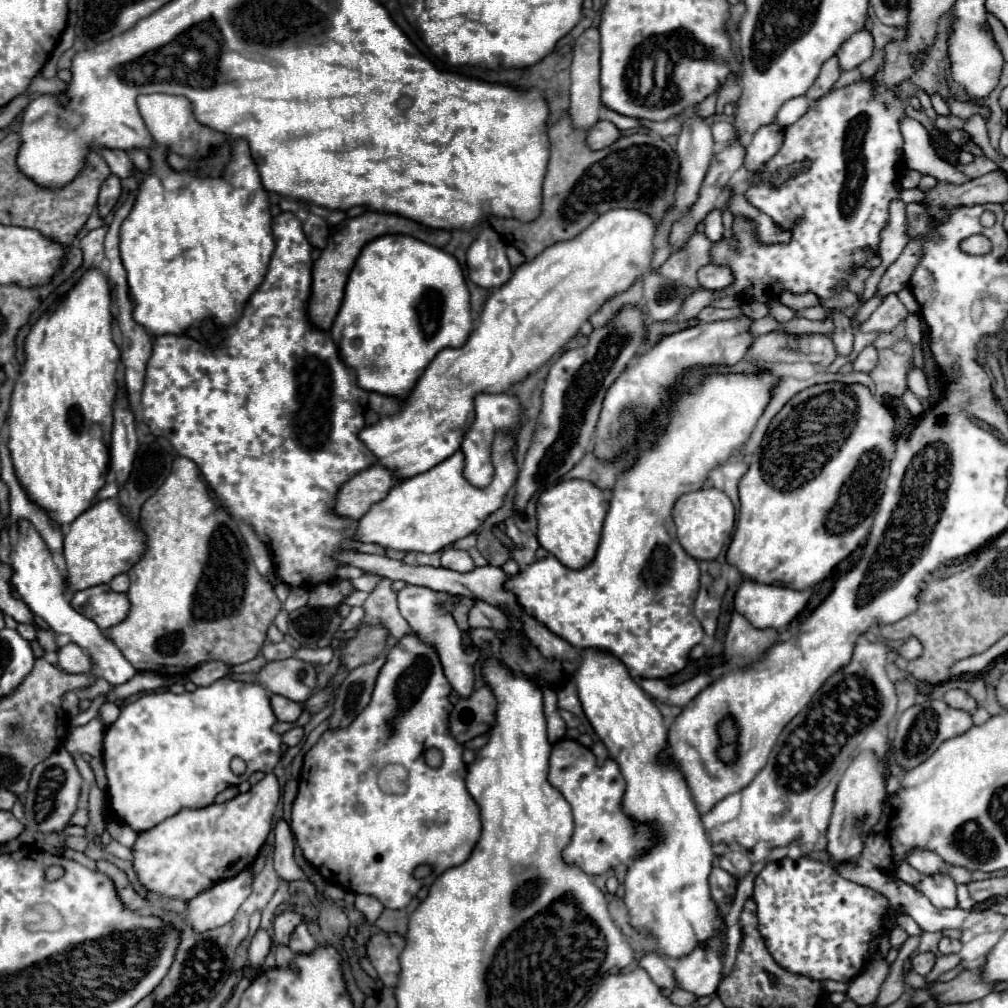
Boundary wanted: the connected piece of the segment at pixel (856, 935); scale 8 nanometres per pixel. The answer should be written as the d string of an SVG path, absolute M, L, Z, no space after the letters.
M781 858L775 862L767 862L765 868L755 878L753 900L757 904L759 932L765 940L765 946L773 960L793 972L813 980L841 980L849 982L855 978L865 962L869 960L869 942L881 930L887 912L891 910L889 900L867 886L849 882L837 874L833 866L821 860L811 858Z

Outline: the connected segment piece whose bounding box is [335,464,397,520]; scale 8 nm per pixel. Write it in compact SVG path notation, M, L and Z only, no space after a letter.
M375 464L341 486L335 502L335 512L359 520L373 504L381 502L395 484L397 480L393 478L393 472Z

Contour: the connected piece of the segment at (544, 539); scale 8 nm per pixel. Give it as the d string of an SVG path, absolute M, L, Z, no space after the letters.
M563 480L553 488L547 488L537 498L537 540L539 544L559 558L565 566L579 570L585 568L597 552L601 540L601 528L607 514L609 502L605 500L601 488L587 480Z

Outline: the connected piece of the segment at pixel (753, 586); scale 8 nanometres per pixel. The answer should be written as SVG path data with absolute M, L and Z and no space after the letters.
M745 578L735 594L735 610L741 610L753 626L779 630L803 610L807 600L807 590L793 590Z

